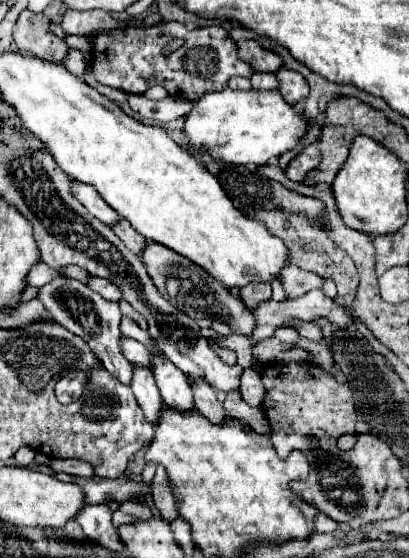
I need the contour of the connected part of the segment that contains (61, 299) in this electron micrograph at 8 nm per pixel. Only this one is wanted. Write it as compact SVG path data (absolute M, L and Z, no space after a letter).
M55 277L51 283L43 285L39 289L39 293L37 293L37 299L43 303L43 307L53 315L53 319L59 325L69 329L71 333L81 335L89 343L89 347L97 353L97 357L103 361L105 369L115 379L119 379L121 383L129 385L129 381L131 381L131 363L121 355L121 349L119 349L121 311L119 311L117 303L107 301L101 295L93 293L81 281L67 279L67 277Z

